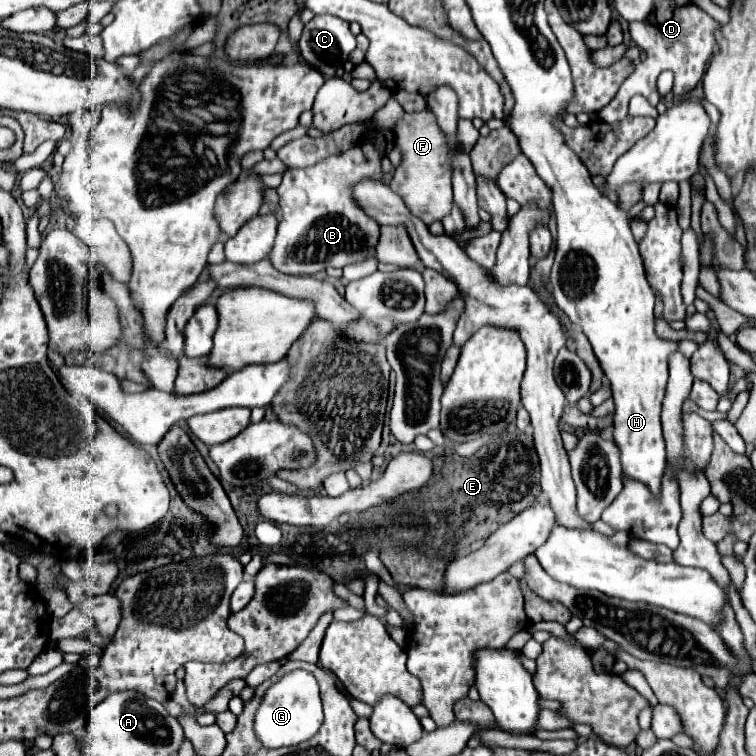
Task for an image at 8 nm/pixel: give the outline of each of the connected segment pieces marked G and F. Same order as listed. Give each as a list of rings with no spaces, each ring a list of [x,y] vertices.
[[[296,670],[286,674],[280,682],[276,682],[264,696],[254,728],[260,738],[260,742],[268,748],[280,748],[280,746],[296,746],[308,738],[312,738],[322,724],[322,704],[318,694],[316,678],[310,676],[310,672]]]
[[[428,108],[422,112],[404,112],[402,118],[394,126],[394,144],[402,152],[402,162],[394,172],[390,188],[402,196],[402,200],[410,208],[412,216],[418,216],[426,226],[448,216],[448,212],[454,206],[452,204],[452,180],[450,180],[452,178],[452,150],[448,146],[446,134],[440,130],[440,126],[436,122],[436,116]]]

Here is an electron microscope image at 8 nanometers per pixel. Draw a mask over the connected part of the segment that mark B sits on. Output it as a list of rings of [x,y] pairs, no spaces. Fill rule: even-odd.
[[[370,140],[358,142],[344,154],[330,156],[310,168],[286,170],[282,184],[276,188],[280,196],[282,220],[270,252],[270,262],[278,272],[312,276],[328,266],[344,268],[346,264],[374,256],[380,226],[368,218],[352,200],[350,186],[362,178],[382,180],[380,152]]]

